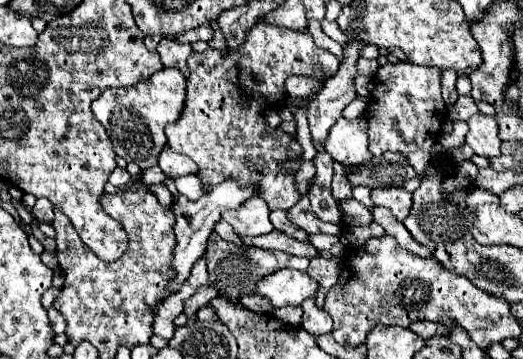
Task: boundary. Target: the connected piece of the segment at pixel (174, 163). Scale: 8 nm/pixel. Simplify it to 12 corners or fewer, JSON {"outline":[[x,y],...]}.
{"outline":[[170,146],[158,166],[172,178],[198,174],[198,166]]}

